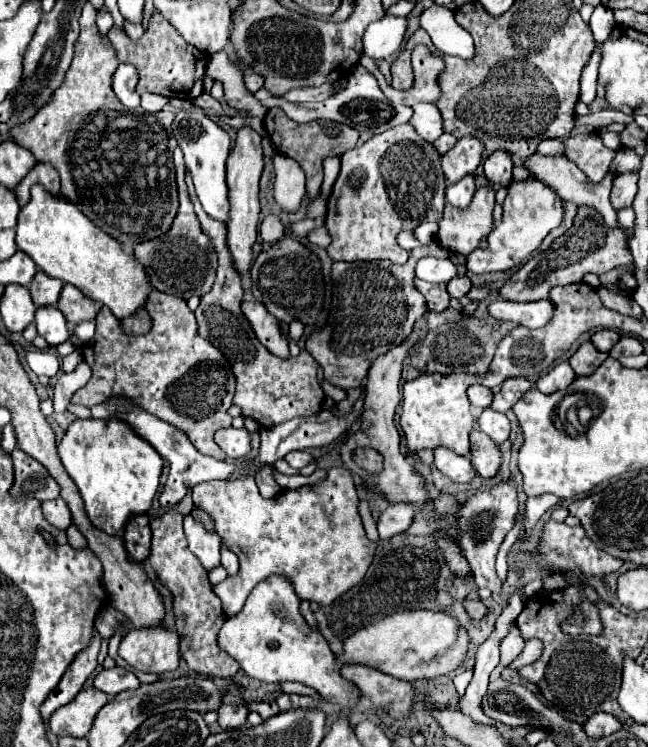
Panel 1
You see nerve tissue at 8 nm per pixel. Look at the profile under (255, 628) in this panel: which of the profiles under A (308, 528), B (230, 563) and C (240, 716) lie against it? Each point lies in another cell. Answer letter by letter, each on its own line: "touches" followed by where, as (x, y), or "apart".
A: touches (262, 581)
B: apart
C: apart

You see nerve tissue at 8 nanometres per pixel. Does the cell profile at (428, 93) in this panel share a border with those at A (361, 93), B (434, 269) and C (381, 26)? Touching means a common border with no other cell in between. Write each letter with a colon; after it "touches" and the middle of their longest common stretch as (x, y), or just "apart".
A: touches (381, 89)
B: apart
C: touches (369, 56)

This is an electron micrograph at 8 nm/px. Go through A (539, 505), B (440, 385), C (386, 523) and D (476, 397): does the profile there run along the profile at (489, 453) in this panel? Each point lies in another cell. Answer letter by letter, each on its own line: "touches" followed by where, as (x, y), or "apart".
A: apart
B: touches (469, 442)
C: apart
D: apart

